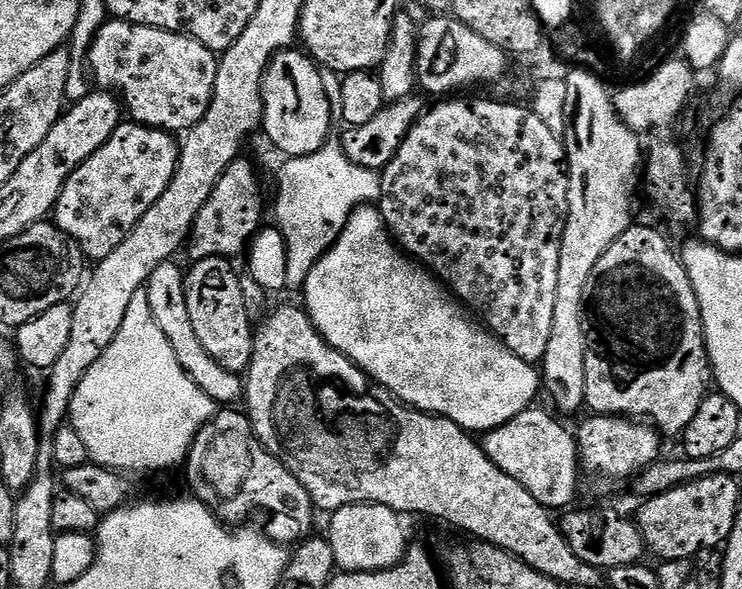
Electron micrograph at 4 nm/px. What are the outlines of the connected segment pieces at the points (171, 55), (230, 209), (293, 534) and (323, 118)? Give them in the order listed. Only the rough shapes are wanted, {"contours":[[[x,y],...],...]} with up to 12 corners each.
{"contours":[[[112,18],[86,63],[135,123],[184,134],[218,56]],[[247,158],[230,162],[198,210],[193,261],[243,257],[263,220]],[[220,410],[188,451],[191,495],[225,525],[261,508],[266,535],[311,537],[306,486]],[[285,50],[264,75],[263,135],[285,157],[329,143],[322,71]]]}

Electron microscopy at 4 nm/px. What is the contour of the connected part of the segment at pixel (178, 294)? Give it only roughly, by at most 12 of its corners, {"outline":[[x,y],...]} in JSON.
{"outline":[[158,266],[150,314],[178,366],[217,405],[246,384],[198,342],[186,310],[185,269]]}

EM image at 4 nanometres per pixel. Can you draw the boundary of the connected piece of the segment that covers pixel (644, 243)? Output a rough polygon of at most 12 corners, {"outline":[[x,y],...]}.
{"outline":[[640,222],[584,295],[585,405],[665,437],[714,384],[683,259]]}

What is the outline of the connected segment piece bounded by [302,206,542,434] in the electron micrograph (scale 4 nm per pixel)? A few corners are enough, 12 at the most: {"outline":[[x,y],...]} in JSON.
{"outline":[[355,208],[310,270],[322,338],[469,434],[541,373]]}

